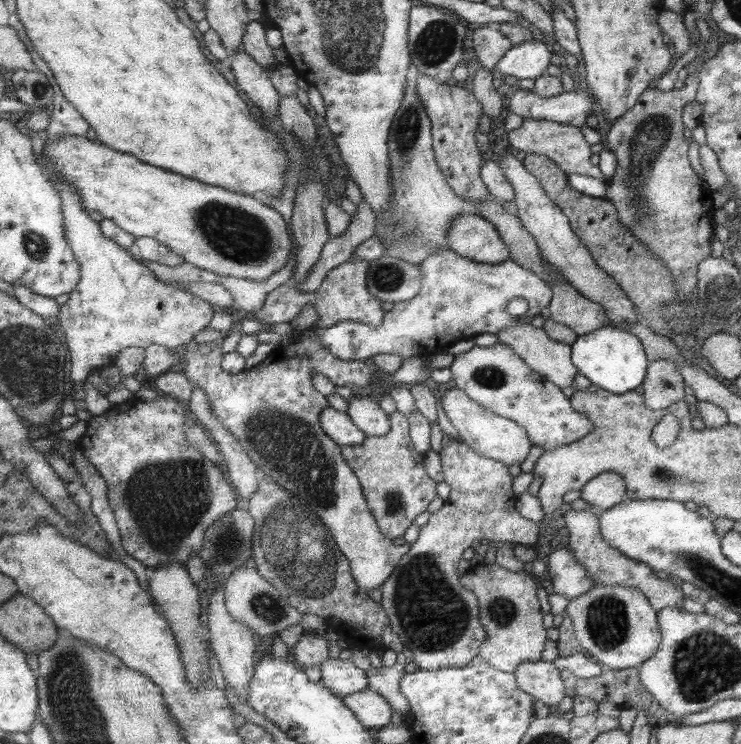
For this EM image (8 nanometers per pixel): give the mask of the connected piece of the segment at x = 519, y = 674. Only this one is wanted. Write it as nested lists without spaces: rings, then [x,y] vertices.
[[[535,661],[531,663],[521,663],[512,672],[516,679],[516,684],[533,700],[540,700],[547,707],[554,707],[559,704],[559,700],[565,696],[565,687],[559,670],[553,666],[552,662]]]

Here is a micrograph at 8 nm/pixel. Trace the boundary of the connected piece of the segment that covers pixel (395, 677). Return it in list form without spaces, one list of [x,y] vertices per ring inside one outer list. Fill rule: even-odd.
[[[396,662],[389,667],[370,667],[367,672],[368,686],[385,698],[392,708],[392,712],[403,714],[401,724],[406,726],[406,716],[409,713],[409,703],[399,693],[399,681],[404,675],[404,663]]]

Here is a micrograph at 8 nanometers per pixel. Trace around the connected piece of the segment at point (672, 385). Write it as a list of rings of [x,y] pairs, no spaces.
[[[657,360],[649,364],[648,374],[644,376],[644,383],[641,384],[643,392],[640,395],[644,397],[646,406],[659,411],[682,400],[684,385],[681,373],[677,372],[671,362]]]

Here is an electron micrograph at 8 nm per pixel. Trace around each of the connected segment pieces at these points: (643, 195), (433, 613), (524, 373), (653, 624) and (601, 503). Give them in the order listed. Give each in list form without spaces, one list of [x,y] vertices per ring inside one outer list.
[[[697,67],[694,73],[690,73],[687,80],[685,80],[685,85],[682,88],[679,88],[679,90],[672,89],[663,92],[659,91],[657,88],[649,88],[649,91],[645,91],[637,99],[637,103],[634,107],[625,112],[616,123],[612,124],[606,135],[607,147],[615,156],[615,172],[614,175],[605,182],[606,195],[604,198],[608,201],[612,201],[612,203],[616,205],[617,217],[620,220],[620,224],[623,224],[637,241],[643,243],[650,250],[650,253],[655,255],[665,265],[665,268],[668,268],[668,271],[672,274],[673,282],[676,285],[678,296],[681,296],[690,302],[692,302],[692,300],[689,296],[695,295],[695,286],[697,282],[696,268],[703,259],[708,258],[709,256],[711,226],[713,226],[711,225],[711,222],[715,209],[715,205],[712,203],[712,190],[707,188],[704,180],[699,178],[699,176],[691,170],[691,166],[689,166],[689,160],[687,160],[687,142],[685,142],[685,138],[683,138],[683,124],[681,124],[681,108],[683,108],[687,102],[692,102],[696,96],[697,74],[699,70],[700,67]]]
[[[447,438],[438,452],[440,456],[441,472],[443,473],[443,482],[448,484],[449,492],[447,498],[443,501],[443,504],[439,510],[429,515],[427,523],[419,527],[418,536],[413,543],[410,543],[409,550],[401,557],[400,562],[396,565],[392,575],[385,580],[385,583],[380,587],[381,602],[384,612],[388,613],[388,622],[393,628],[393,632],[399,638],[402,645],[404,645],[405,653],[408,655],[408,659],[412,660],[417,666],[417,669],[431,671],[439,670],[441,668],[453,667],[463,668],[467,664],[473,662],[477,657],[480,650],[480,644],[484,643],[487,638],[487,634],[484,632],[484,626],[480,624],[480,608],[479,602],[476,601],[476,597],[473,596],[468,589],[465,589],[463,585],[459,584],[459,574],[457,574],[457,563],[459,562],[459,556],[463,554],[465,548],[471,546],[471,542],[486,543],[493,545],[500,545],[504,543],[516,543],[525,546],[534,546],[535,540],[537,540],[537,532],[539,527],[537,523],[532,520],[527,520],[525,517],[521,517],[515,509],[516,497],[513,496],[513,490],[511,490],[511,476],[507,472],[507,466],[501,461],[490,459],[489,457],[481,456],[480,453],[473,452],[463,442],[458,442],[457,439]]]
[[[498,342],[488,347],[473,345],[466,352],[454,355],[449,371],[456,388],[467,393],[489,412],[521,425],[527,432],[530,444],[539,446],[544,452],[575,442],[592,428],[585,417],[571,408],[568,398],[556,384],[549,382],[548,377],[541,373],[530,370],[503,343]]]
[[[594,586],[584,595],[569,601],[565,611],[571,620],[575,639],[601,667],[639,667],[641,663],[652,658],[660,645],[656,611],[648,598],[635,588]]]
[[[611,471],[602,472],[589,479],[579,489],[580,498],[599,511],[614,507],[621,502],[621,496],[626,494],[624,479]]]

